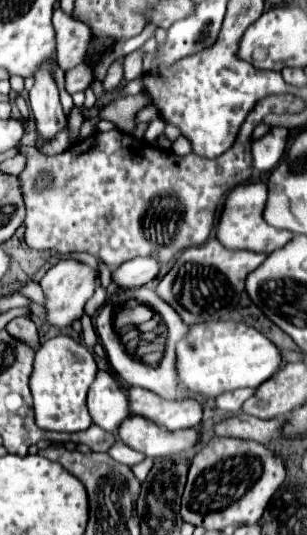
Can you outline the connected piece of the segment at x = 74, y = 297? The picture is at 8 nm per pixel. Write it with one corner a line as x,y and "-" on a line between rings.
61,259
55,267
51,267
43,279
39,281
43,293
45,293
45,321
51,327
57,329
67,329
73,325
73,321
81,319
83,307
87,299
93,295
97,283
95,283
95,273
89,265
79,263
75,259

